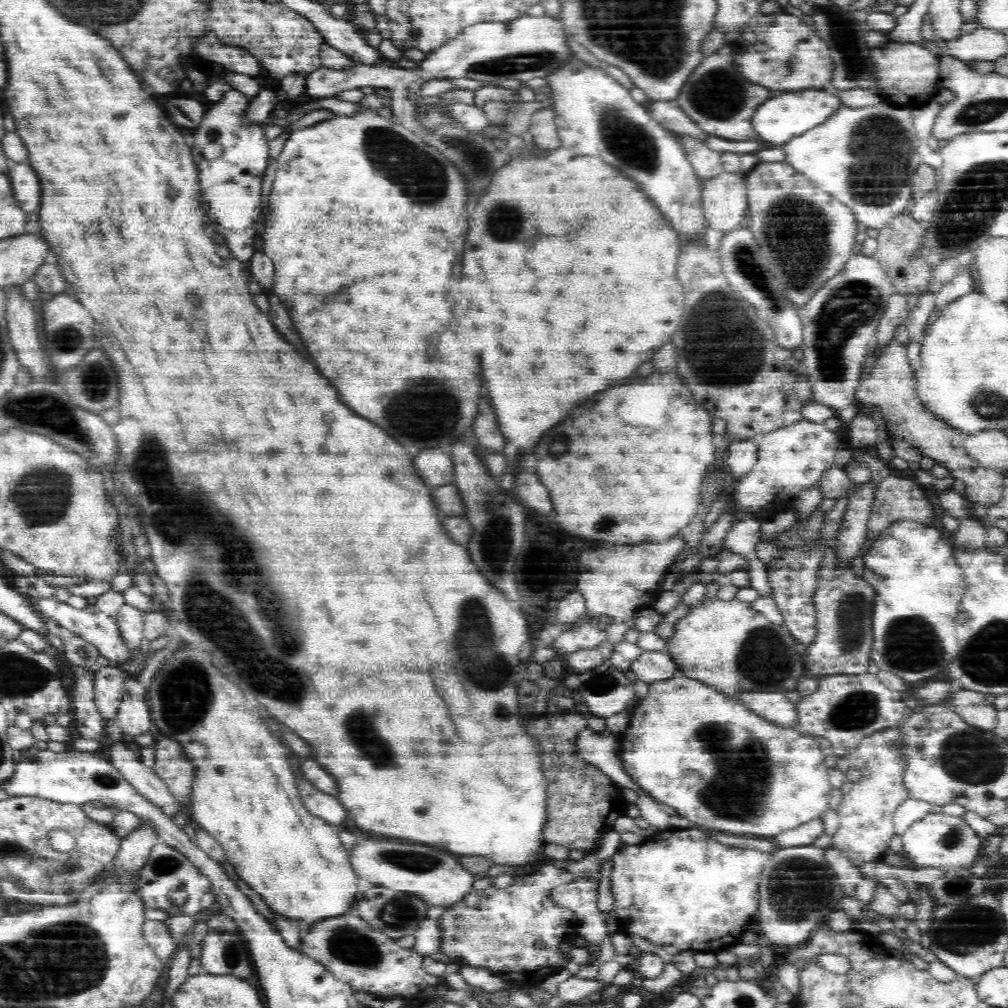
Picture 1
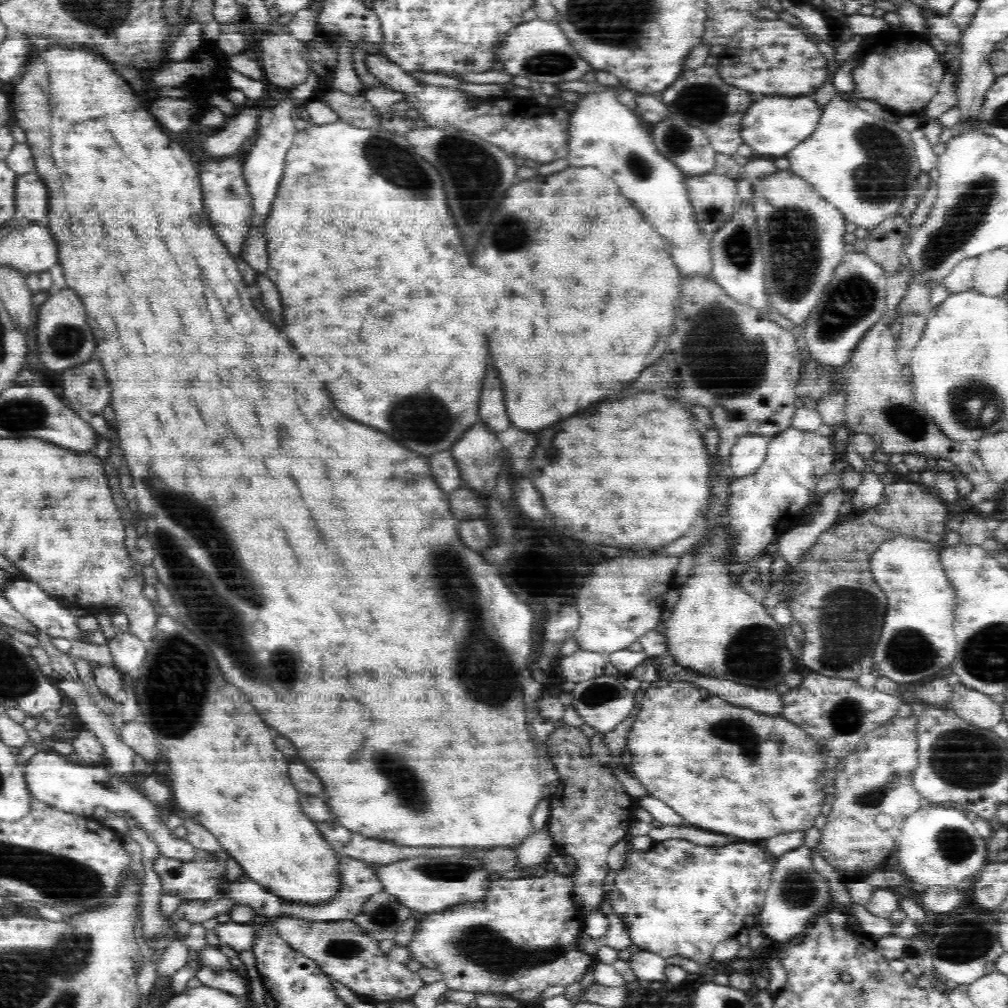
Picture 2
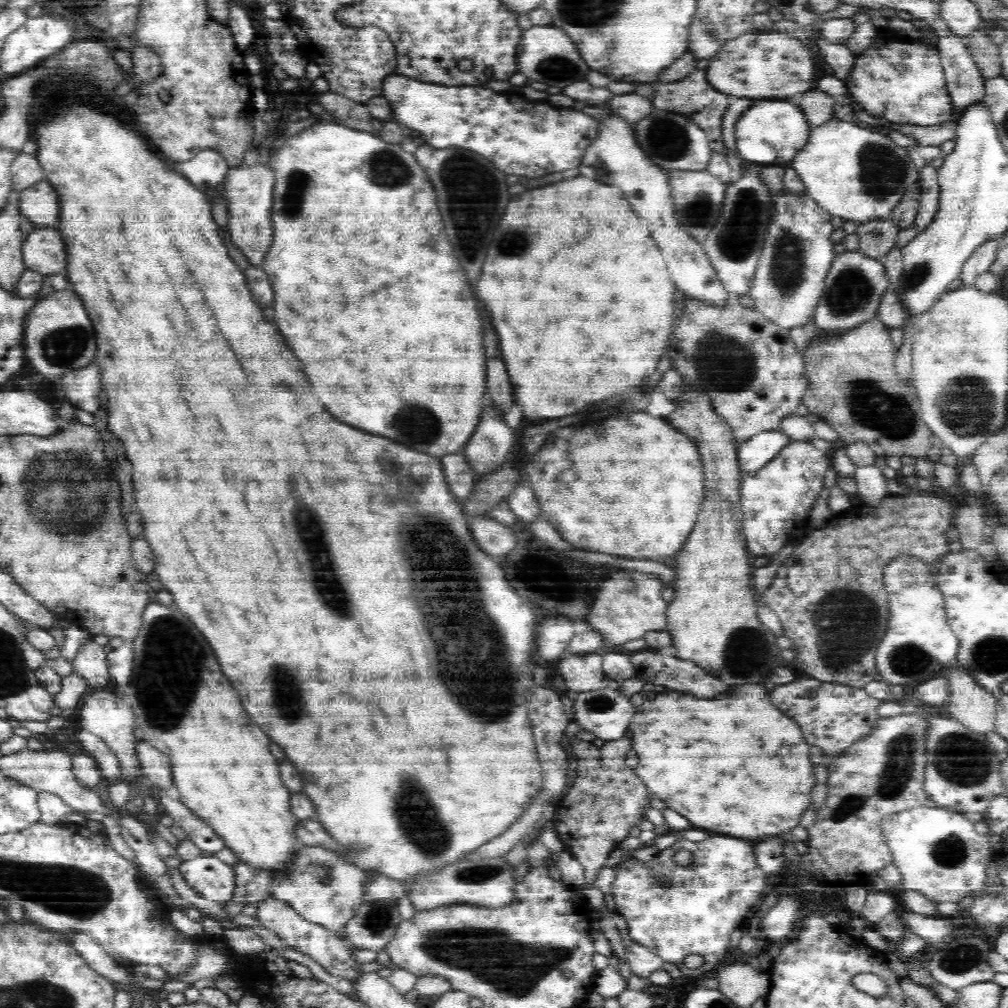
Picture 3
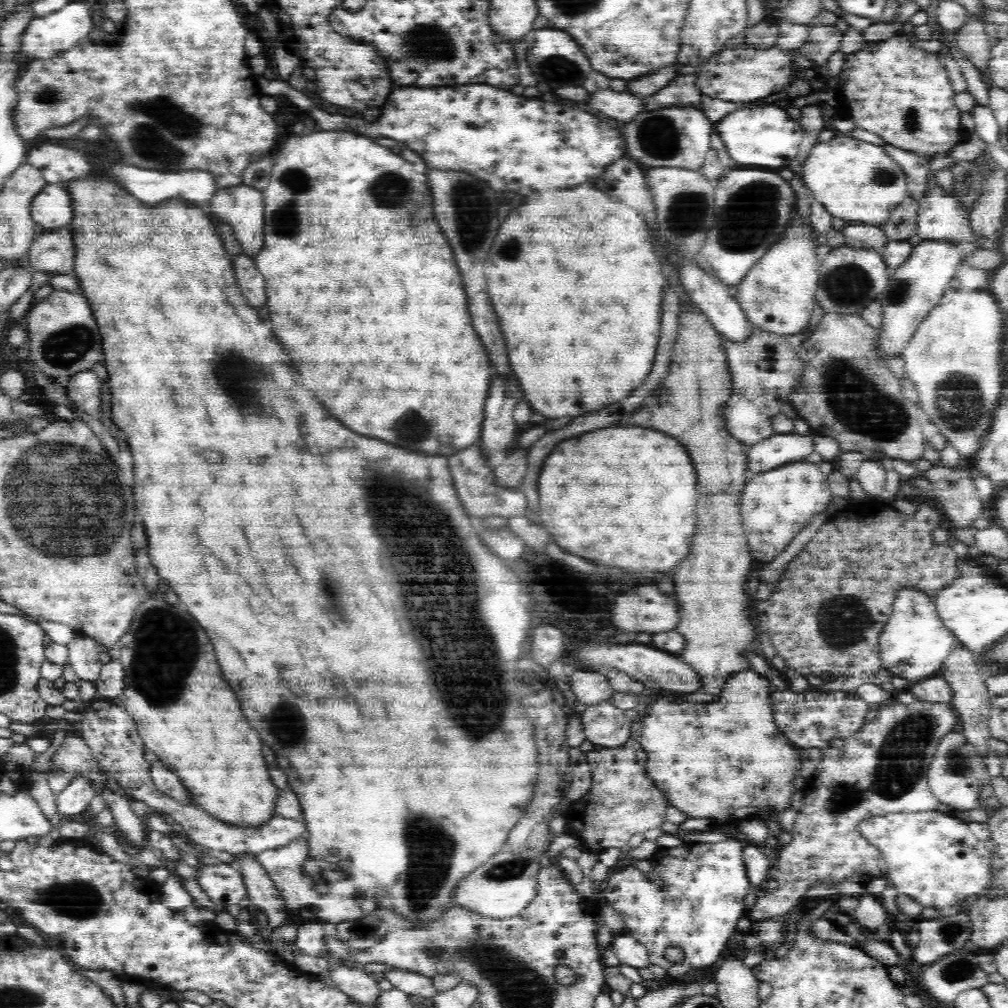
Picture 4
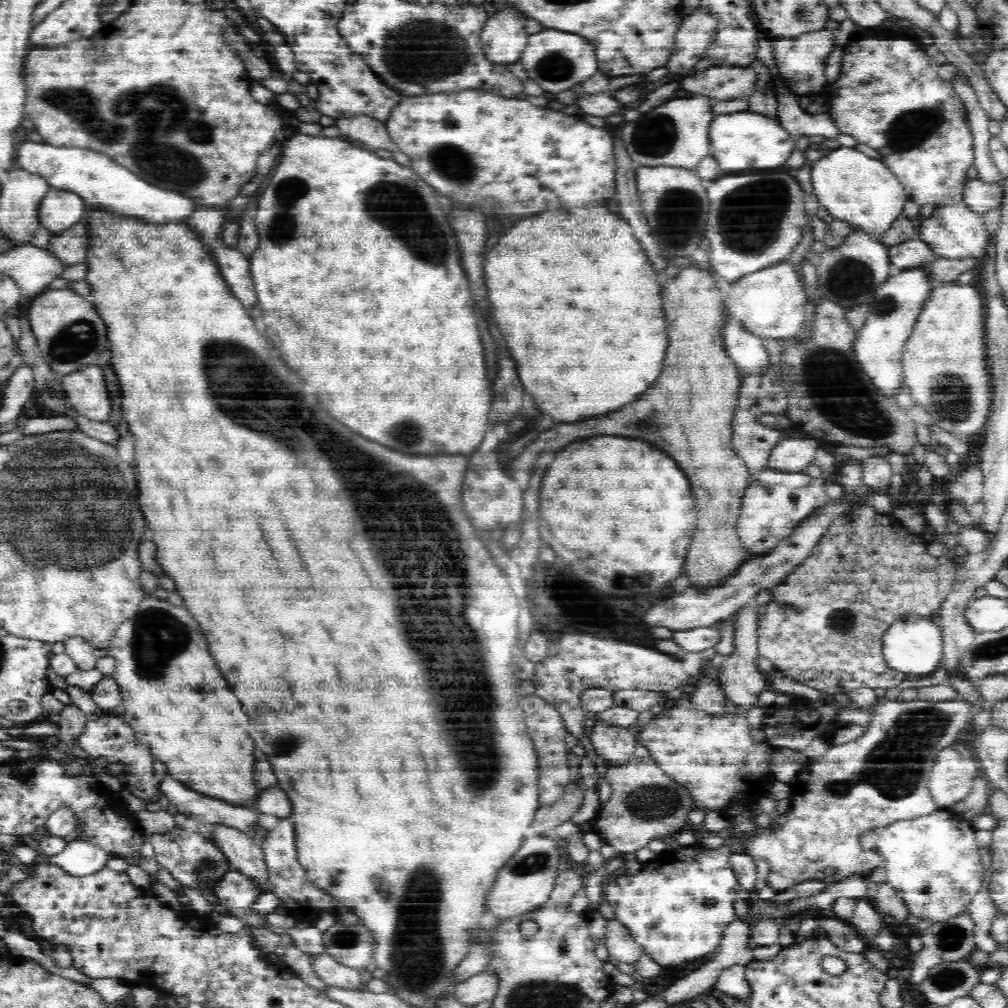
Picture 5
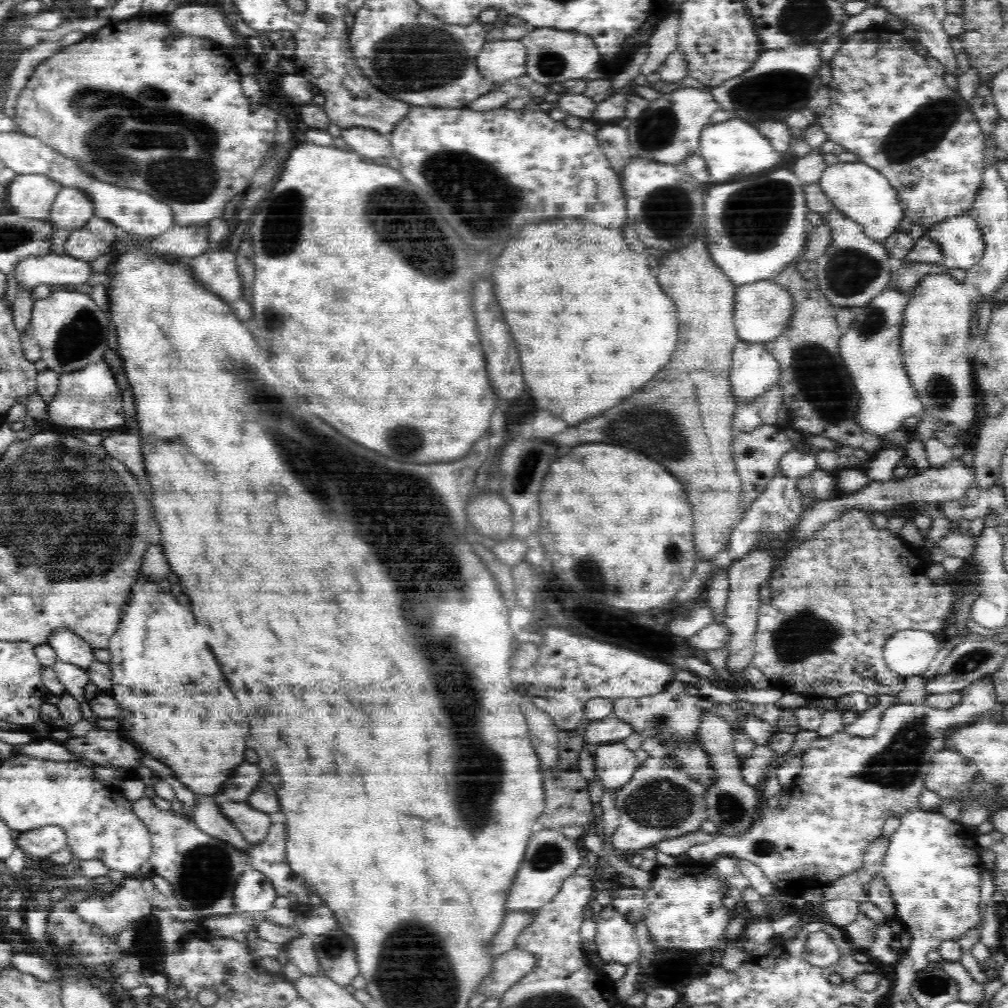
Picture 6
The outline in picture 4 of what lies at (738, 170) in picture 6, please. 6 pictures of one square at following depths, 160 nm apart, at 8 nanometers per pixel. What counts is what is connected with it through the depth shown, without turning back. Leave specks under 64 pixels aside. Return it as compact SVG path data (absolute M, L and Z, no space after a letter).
M752 106L726 115L715 126L730 158L744 166L776 166L784 168L796 158L804 133L798 123L778 106Z

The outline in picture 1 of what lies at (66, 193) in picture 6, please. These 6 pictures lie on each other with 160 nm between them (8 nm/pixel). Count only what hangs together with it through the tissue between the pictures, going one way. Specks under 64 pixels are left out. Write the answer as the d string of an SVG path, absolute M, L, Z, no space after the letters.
M11 162L6 172L14 198L21 209L28 214L36 214L40 206L40 182L36 172L28 164L20 164L20 162Z

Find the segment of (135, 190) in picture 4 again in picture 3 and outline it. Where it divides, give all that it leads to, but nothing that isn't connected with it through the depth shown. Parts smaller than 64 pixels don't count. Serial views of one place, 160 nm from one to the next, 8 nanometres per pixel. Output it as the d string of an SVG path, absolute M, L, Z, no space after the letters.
M216 147L200 150L192 160L177 166L182 174L186 174L186 178L190 178L190 182L194 182L194 186L202 186L202 191L206 193L218 186L218 182L224 181L230 170L229 163Z

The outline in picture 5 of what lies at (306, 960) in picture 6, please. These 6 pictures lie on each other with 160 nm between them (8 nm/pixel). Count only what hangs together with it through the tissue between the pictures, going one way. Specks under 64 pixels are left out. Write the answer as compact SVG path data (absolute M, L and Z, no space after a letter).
M318 953L312 956L312 972L321 978L328 987L338 986L349 990L358 990L364 987L361 983L361 975L358 968L348 968L336 962L329 954Z

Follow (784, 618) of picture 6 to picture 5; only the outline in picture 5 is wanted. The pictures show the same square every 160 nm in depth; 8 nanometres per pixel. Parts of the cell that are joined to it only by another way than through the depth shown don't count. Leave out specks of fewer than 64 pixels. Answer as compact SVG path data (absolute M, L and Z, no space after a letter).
M867 506L866 508L858 507L852 511L850 515L843 515L842 518L836 518L834 522L823 533L818 544L810 553L808 558L805 558L786 578L783 578L776 586L773 586L770 591L772 600L769 604L758 606L758 615L755 616L757 622L756 636L758 637L758 654L771 660L777 670L804 684L810 688L816 688L820 692L827 694L832 698L835 694L850 693L860 687L868 688L896 688L906 680L906 673L900 673L899 670L891 669L886 664L886 659L883 657L883 636L886 630L890 628L891 623L907 613L918 613L924 617L932 617L937 619L939 608L945 601L945 598L956 588L960 579L956 578L955 564L946 558L934 558L930 556L926 550L927 544L924 544L924 538L917 534L912 534L904 525L898 526L894 522L894 518L890 516L878 514L874 507Z

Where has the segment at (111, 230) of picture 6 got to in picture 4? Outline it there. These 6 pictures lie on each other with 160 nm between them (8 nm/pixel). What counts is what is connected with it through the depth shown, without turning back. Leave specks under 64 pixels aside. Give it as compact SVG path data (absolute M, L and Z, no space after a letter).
M70 226L45 230L31 244L28 261L32 269L43 273L68 274L74 270L74 242L70 242Z

